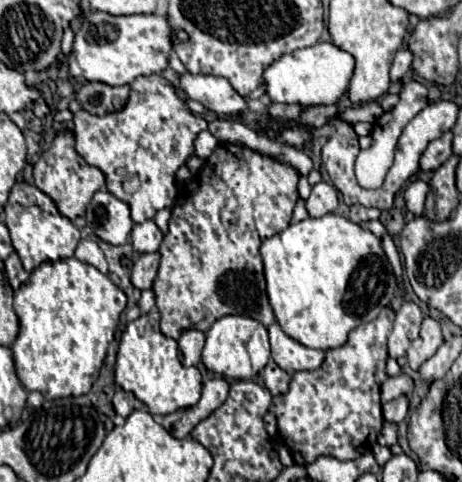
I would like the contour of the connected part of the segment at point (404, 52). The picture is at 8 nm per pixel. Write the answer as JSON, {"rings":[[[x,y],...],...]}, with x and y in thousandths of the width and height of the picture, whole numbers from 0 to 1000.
{"rings":[[[881,100],[859,104],[855,124],[851,124],[851,137],[846,137],[846,166],[851,166],[851,170],[868,166],[868,162],[885,149],[890,129],[894,129],[894,116],[890,116],[890,108],[885,108]]]}

